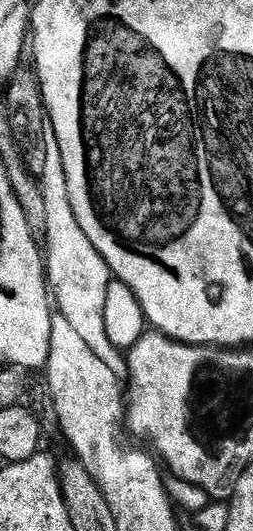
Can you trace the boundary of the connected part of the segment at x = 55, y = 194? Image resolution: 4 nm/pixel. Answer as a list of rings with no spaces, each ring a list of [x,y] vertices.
[[[47,127],[44,131],[47,163],[40,177],[42,194],[44,195],[44,219],[46,228],[46,245],[44,241],[44,264],[49,292],[57,312],[68,319],[68,324],[80,335],[80,339],[95,353],[116,379],[125,382],[130,375],[130,364],[123,350],[108,339],[108,331],[104,328],[104,299],[108,295],[108,287],[112,274],[108,263],[92,247],[92,239],[80,231],[80,223],[76,223],[76,211],[72,211],[72,203],[68,199],[68,179],[64,175],[64,163],[60,159],[60,143],[56,143],[56,131]]]

